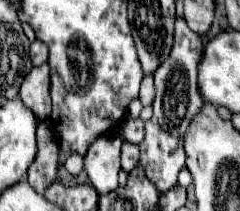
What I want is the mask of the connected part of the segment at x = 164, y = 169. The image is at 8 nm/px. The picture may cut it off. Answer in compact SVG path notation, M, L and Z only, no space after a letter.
M183 16L175 18L175 38L173 38L173 50L169 52L169 58L155 70L155 100L153 100L153 116L145 122L147 136L139 144L141 148L141 166L145 168L147 178L153 182L153 186L163 194L165 190L171 190L177 184L177 176L181 168L185 166L185 130L189 128L189 122L193 120L193 114L201 110L201 94L197 88L197 64L203 54L203 42L205 36L193 34L189 30Z

